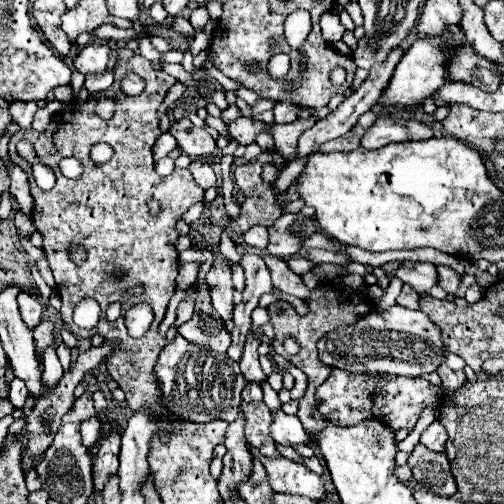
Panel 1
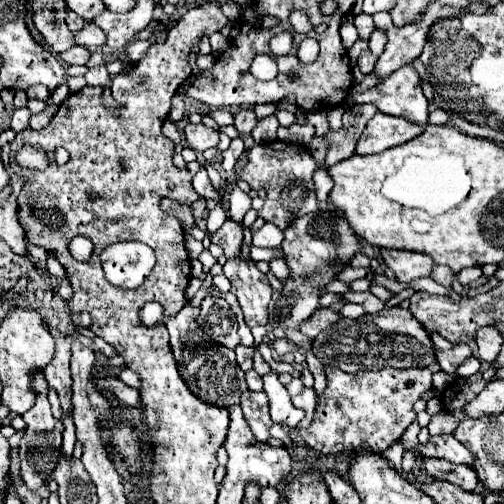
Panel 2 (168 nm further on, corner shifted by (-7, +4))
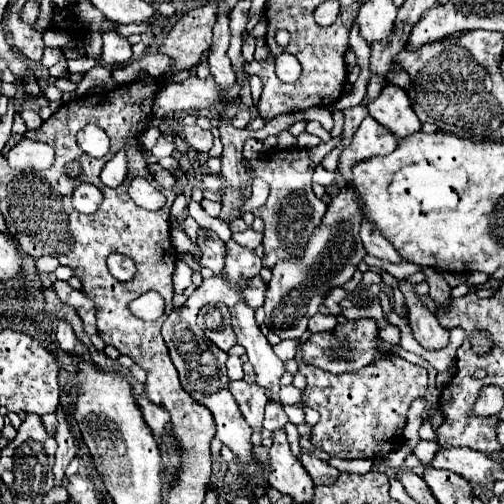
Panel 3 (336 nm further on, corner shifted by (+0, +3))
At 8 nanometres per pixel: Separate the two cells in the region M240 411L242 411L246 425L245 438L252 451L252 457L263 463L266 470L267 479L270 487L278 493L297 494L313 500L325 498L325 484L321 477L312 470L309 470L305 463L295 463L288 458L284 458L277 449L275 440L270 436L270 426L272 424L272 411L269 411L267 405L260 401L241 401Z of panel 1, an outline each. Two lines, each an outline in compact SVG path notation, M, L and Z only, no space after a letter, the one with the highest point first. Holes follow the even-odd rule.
M261 400L241 401L240 411L245 417L245 438L249 447L257 448L265 457L282 457L275 440L270 436L272 411L269 411L267 405Z
M250 447L252 457L263 463L270 487L278 493L297 494L313 500L325 498L325 484L321 477L309 470L305 463L295 463L284 457L265 457Z

